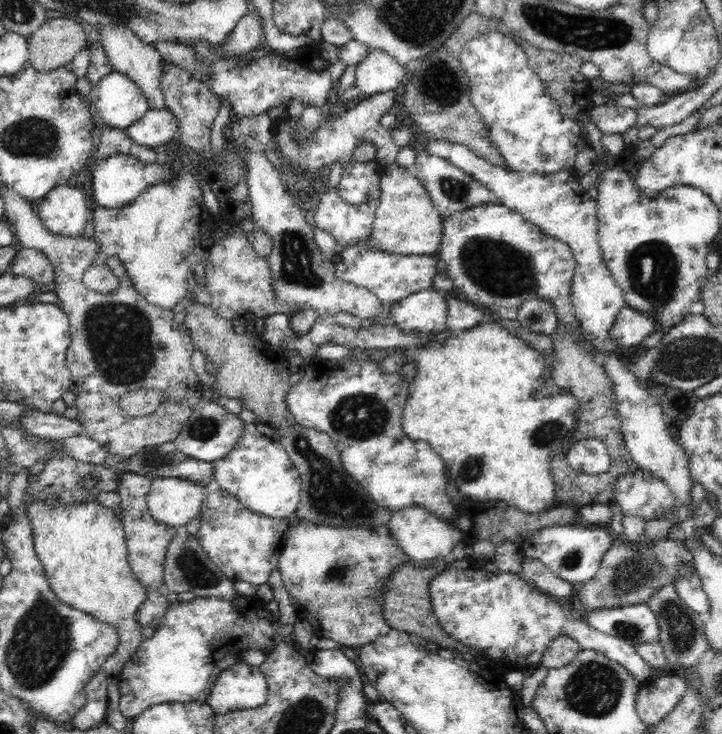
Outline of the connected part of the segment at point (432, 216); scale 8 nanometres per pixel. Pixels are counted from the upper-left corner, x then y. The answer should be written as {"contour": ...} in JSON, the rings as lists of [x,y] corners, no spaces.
{"contour":[[[395,162],[387,165],[386,173],[381,177],[380,197],[369,236],[370,247],[374,251],[404,256],[435,256],[441,246],[443,220],[430,195],[412,172]]]}

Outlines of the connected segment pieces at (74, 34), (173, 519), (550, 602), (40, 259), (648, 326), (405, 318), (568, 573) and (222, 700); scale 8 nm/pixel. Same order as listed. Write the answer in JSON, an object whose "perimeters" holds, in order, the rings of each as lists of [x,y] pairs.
{"perimeters":[[[[48,18],[28,39],[28,60],[34,69],[49,71],[69,66],[71,60],[87,46],[90,33],[82,20]]],[[[154,478],[147,490],[147,508],[155,521],[172,528],[183,529],[192,518],[201,511],[203,498],[210,492],[210,488],[196,484],[183,478]]],[[[490,560],[481,563],[472,561],[466,565],[451,561],[444,572],[434,576],[430,584],[435,616],[442,623],[443,630],[454,637],[454,641],[462,641],[471,650],[470,655],[491,654],[492,657],[506,657],[507,661],[517,662],[520,668],[538,667],[551,640],[556,636],[572,636],[580,643],[582,650],[602,652],[609,660],[624,666],[642,683],[666,676],[655,672],[637,654],[631,642],[603,634],[585,622],[575,620],[571,608],[564,607],[563,601],[540,592],[529,581],[522,579],[519,573],[498,570]]],[[[19,248],[17,258],[10,264],[8,273],[30,277],[36,286],[45,285],[54,278],[54,265],[40,250]]],[[[625,305],[620,309],[614,326],[610,330],[610,339],[616,341],[617,352],[640,345],[646,336],[657,329],[656,321],[650,311],[640,311]]],[[[422,290],[396,302],[391,322],[405,334],[440,334],[447,328],[447,299],[444,291]]],[[[576,522],[569,525],[542,527],[530,534],[520,544],[520,549],[523,558],[532,557],[542,561],[544,566],[560,578],[577,586],[590,581],[590,578],[598,572],[600,562],[605,560],[604,554],[608,553],[615,540],[610,532],[611,529],[608,527],[594,527],[594,525]]],[[[236,661],[218,674],[210,690],[212,696],[207,696],[205,702],[220,714],[241,712],[262,706],[267,692],[266,675],[260,668]]]]}

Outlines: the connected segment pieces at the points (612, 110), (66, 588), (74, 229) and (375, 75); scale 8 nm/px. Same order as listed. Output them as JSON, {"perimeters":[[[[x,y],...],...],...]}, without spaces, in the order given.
{"perimeters":[[[[608,101],[600,106],[593,106],[591,118],[603,134],[622,135],[635,124],[637,110],[636,108],[622,108]]],[[[53,500],[34,502],[28,517],[34,533],[34,549],[54,595],[66,605],[114,627],[118,633],[117,650],[102,666],[106,677],[117,679],[142,644],[143,628],[138,622],[138,612],[147,600],[145,584],[130,569],[122,519],[111,508],[94,500],[68,506],[58,506]]],[[[61,182],[58,183],[58,186],[54,186],[35,209],[46,229],[55,235],[72,235],[72,237],[83,234],[86,220],[90,215],[90,210],[84,201],[84,192],[77,186],[70,186],[67,182]]],[[[369,48],[368,56],[355,69],[355,86],[367,96],[380,95],[398,86],[407,75],[389,54],[378,48]]]]}

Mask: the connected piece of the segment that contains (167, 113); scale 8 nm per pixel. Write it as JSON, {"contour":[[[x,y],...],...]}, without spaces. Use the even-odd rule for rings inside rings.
{"contour":[[[148,110],[127,130],[128,137],[141,146],[156,148],[177,139],[179,120],[170,110]]]}

